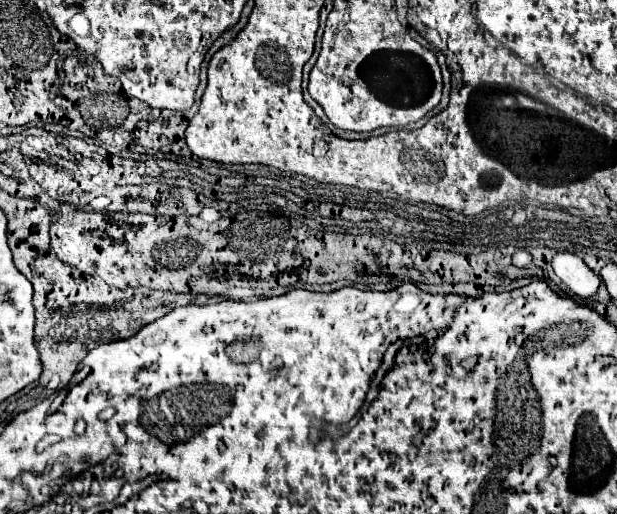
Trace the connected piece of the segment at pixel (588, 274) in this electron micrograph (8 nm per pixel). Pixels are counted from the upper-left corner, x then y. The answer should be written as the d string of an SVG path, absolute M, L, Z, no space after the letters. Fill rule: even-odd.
M557 253L553 257L555 275L581 299L589 299L597 293L601 275L597 275L581 257L571 253Z

